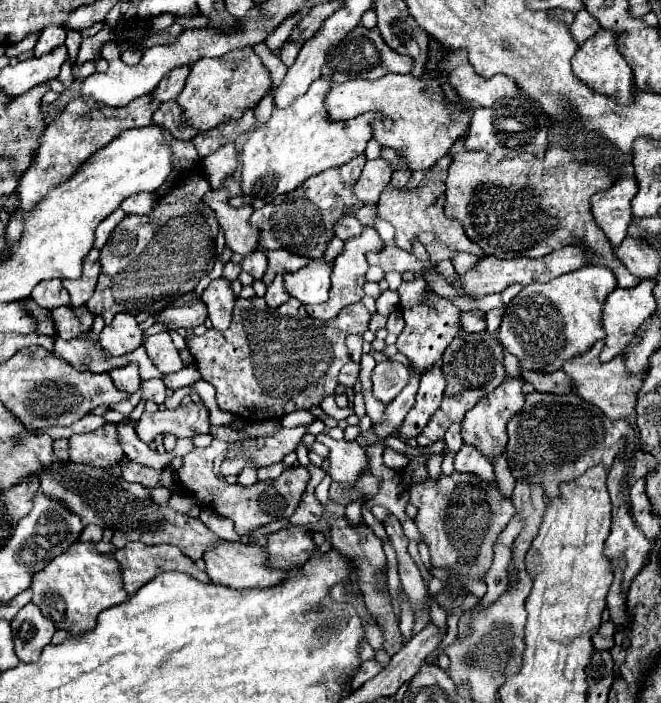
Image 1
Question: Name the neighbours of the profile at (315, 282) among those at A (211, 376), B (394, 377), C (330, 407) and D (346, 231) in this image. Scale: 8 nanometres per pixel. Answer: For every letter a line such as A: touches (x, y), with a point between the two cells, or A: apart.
A: touches (298, 300)
B: apart
C: apart
D: apart

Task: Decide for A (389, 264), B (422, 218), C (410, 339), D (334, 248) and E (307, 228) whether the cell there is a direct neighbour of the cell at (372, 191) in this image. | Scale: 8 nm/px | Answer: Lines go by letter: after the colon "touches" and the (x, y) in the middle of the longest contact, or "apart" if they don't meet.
A: apart
B: touches (381, 193)
C: apart
D: apart
E: touches (356, 184)

